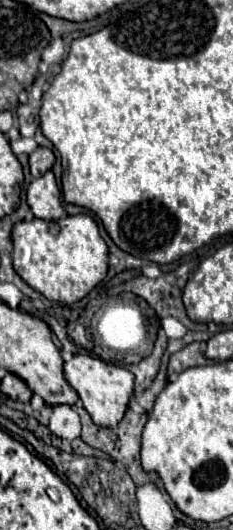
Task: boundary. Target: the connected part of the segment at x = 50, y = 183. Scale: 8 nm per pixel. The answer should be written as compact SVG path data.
M47 171L39 179L31 181L27 189L27 203L35 217L39 219L59 219L65 215L61 207L61 191L57 187L55 175Z

